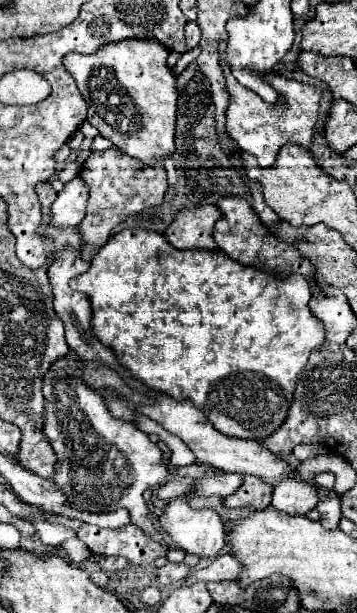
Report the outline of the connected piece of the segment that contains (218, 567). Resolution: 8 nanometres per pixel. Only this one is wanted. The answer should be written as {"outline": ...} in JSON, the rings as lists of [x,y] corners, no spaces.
{"outline":[[[222,554],[216,556],[214,562],[202,570],[194,570],[186,580],[184,586],[192,586],[196,582],[224,582],[224,580],[238,580],[242,568],[240,562],[236,562],[234,556],[230,554]]]}

